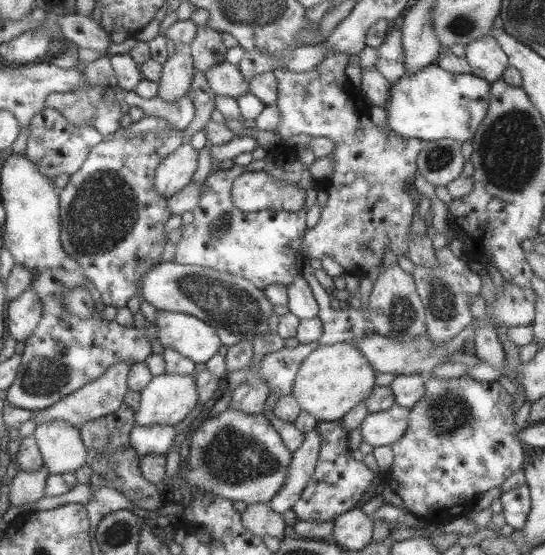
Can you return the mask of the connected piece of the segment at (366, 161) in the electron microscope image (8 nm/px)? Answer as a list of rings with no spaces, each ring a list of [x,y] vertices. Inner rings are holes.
[[[330,55],[326,61],[309,71],[288,71],[284,67],[272,69],[277,81],[278,95],[275,107],[280,118],[276,132],[284,142],[290,136],[306,134],[311,138],[324,137],[335,144],[335,149],[328,155],[332,159],[332,174],[326,179],[328,201],[321,208],[319,220],[313,227],[306,228],[300,247],[304,259],[330,257],[345,273],[349,271],[368,271],[378,266],[383,258],[384,250],[388,248],[397,258],[405,256],[419,267],[433,267],[435,256],[431,240],[426,235],[413,236],[409,227],[414,217],[414,207],[421,201],[421,195],[413,187],[414,175],[417,171],[417,156],[422,149],[423,141],[415,138],[398,137],[388,127],[379,129],[367,117],[366,101],[360,88],[353,90],[351,83],[344,74],[348,57]]]

